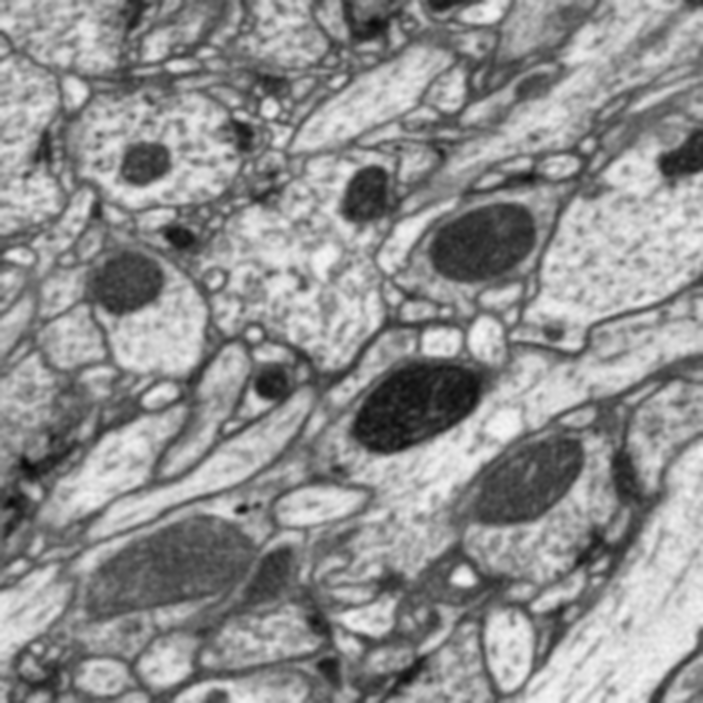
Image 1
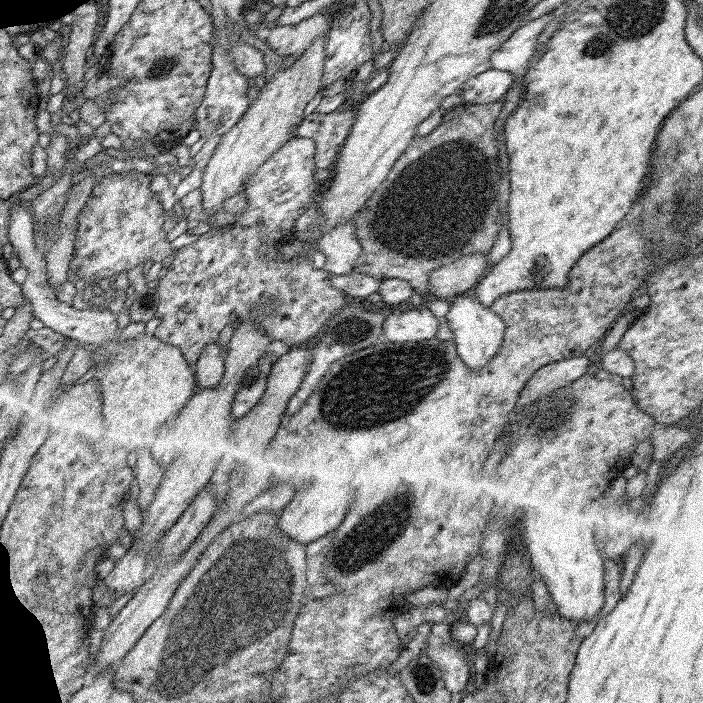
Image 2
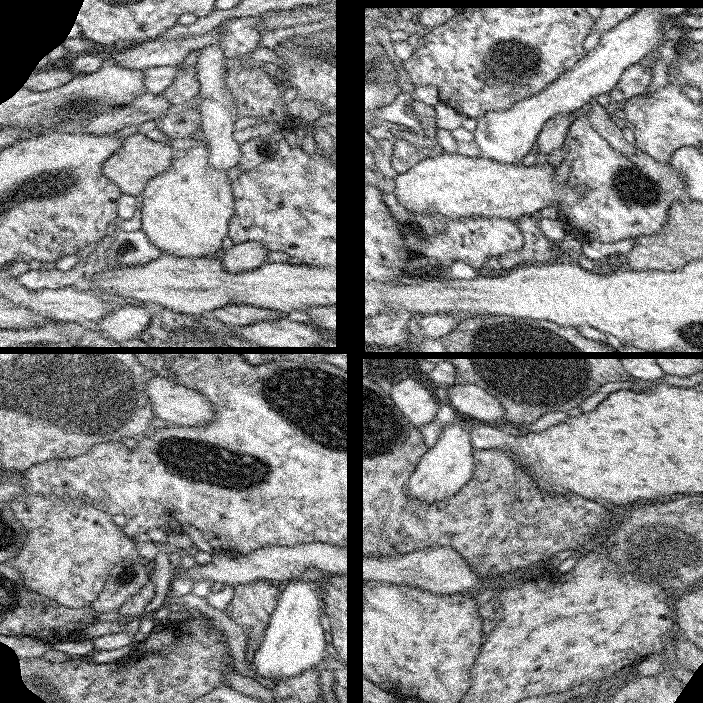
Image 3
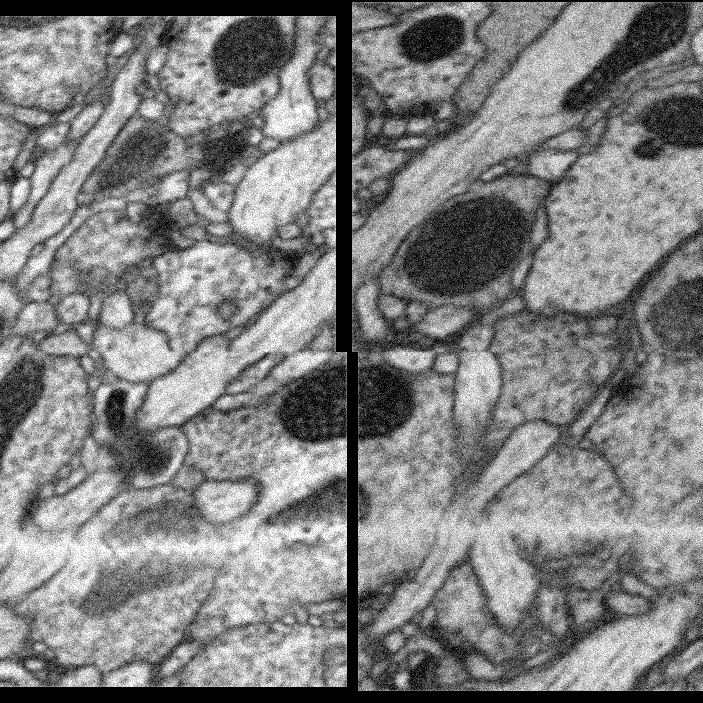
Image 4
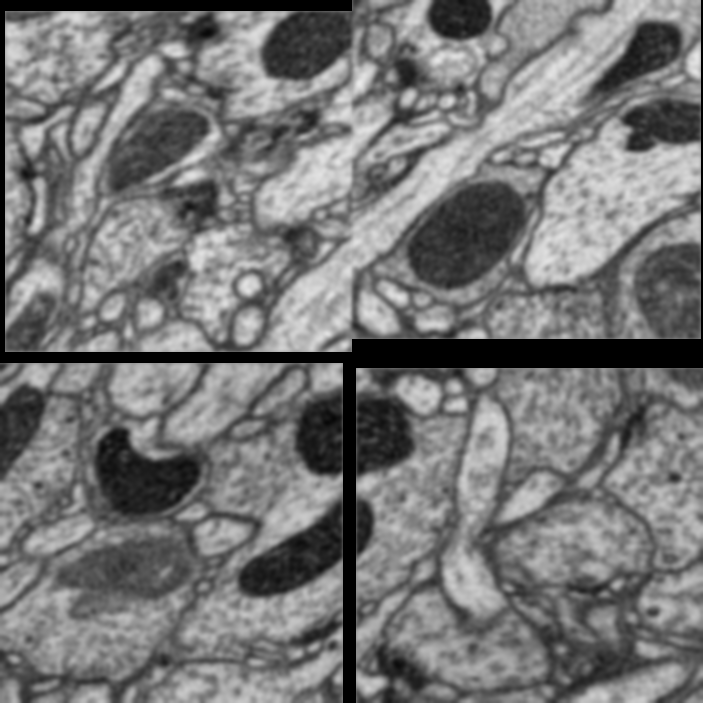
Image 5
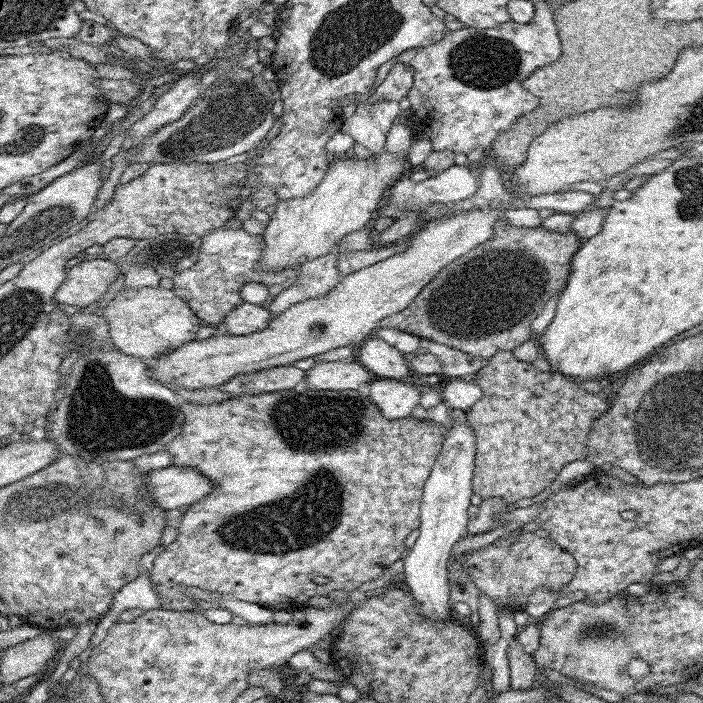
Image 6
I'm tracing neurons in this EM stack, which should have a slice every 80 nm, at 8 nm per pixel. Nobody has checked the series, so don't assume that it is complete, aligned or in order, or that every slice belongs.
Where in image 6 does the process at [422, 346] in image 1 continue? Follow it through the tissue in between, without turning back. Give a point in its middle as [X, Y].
[396, 400]

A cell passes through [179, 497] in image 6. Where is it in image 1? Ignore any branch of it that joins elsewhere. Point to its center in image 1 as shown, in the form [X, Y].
[314, 504]

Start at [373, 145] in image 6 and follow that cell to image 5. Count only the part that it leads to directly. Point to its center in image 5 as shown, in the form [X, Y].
[352, 78]

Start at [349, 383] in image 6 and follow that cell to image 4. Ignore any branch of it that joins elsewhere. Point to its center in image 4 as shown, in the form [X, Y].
[315, 353]

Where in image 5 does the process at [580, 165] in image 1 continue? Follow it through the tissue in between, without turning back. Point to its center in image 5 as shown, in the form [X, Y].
[552, 156]

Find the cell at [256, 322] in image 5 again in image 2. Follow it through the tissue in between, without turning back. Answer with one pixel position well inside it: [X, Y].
[210, 368]

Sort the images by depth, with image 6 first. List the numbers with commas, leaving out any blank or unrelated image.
6, 5, 4, 3, 2, 1

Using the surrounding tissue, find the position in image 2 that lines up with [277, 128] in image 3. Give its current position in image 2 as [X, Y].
[138, 290]

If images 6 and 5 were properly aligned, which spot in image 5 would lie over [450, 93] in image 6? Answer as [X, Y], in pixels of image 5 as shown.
[431, 47]

